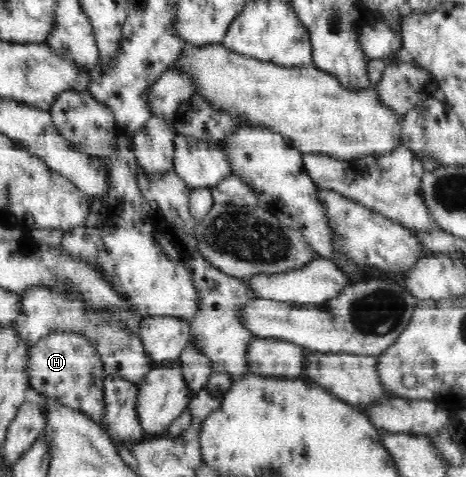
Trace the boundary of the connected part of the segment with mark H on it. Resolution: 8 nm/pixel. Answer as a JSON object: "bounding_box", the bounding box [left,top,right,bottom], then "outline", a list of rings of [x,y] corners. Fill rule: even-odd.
{"bounding_box":[28,334,104,422],"outline":[[[53,334],[29,348],[28,382],[35,395],[54,397],[61,404],[101,422],[104,413],[104,374],[95,347],[75,334]]]}

